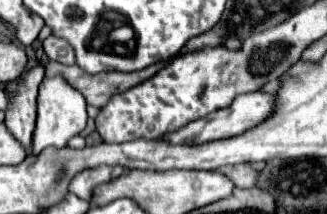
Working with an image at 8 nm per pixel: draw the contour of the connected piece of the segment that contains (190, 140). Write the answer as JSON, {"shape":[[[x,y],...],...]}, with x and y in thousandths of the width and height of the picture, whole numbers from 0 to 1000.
{"shape":[[[777,430],[777,439],[734,439],[728,458],[716,458],[709,505],[679,505],[661,514],[654,533],[630,533],[624,551],[606,551],[532,617],[514,617],[508,636],[495,636],[495,654],[520,664],[520,673],[630,673],[642,654],[679,654],[679,645],[703,645],[722,626],[752,617],[758,598],[783,589],[789,570],[801,570],[807,551],[826,542],[838,505],[838,439],[801,439],[801,430]]]}

